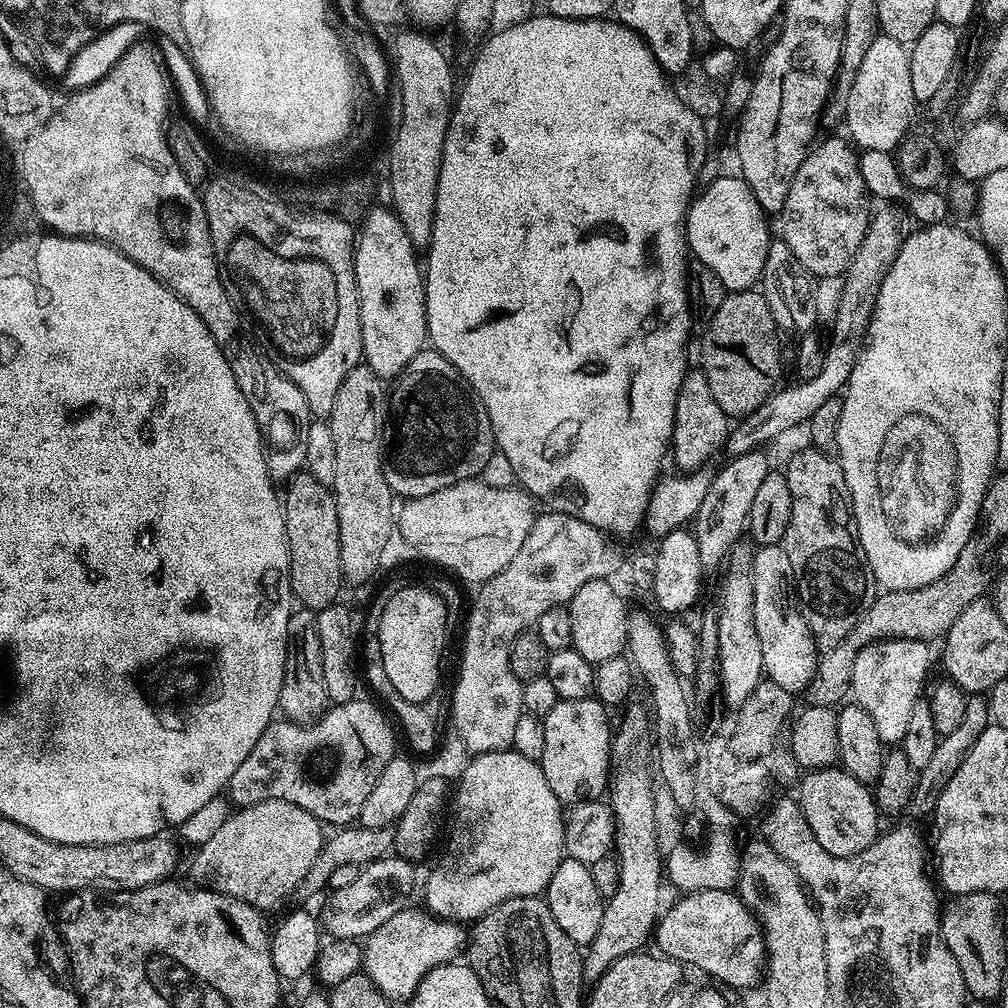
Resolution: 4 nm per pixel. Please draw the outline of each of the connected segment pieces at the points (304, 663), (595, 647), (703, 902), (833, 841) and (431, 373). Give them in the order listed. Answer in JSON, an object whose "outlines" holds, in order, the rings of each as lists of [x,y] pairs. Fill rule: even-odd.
{"outlines":[[[[297,607],[288,623],[288,661],[282,678],[279,711],[298,724],[319,720],[329,707],[326,678],[322,674],[322,638],[318,638],[316,612],[311,608]]],[[[608,578],[586,582],[586,586],[581,586],[578,594],[574,594],[574,598],[566,605],[570,622],[574,626],[572,647],[594,666],[606,662],[606,658],[621,655],[628,647],[630,609],[624,605],[619,590],[612,582]]],[[[703,889],[679,898],[681,900],[656,921],[654,944],[656,940],[660,947],[656,948],[664,956],[684,966],[693,964],[698,971],[717,976],[721,985],[743,989],[753,987],[766,968],[764,931],[760,929],[756,915],[732,890]]],[[[840,766],[814,768],[805,771],[803,775],[798,803],[806,822],[810,822],[810,830],[814,830],[814,838],[822,845],[822,850],[835,856],[862,854],[862,850],[876,841],[876,827],[882,821],[873,789]]],[[[435,350],[420,352],[395,377],[390,395],[386,400],[386,423],[384,426],[384,473],[386,482],[397,497],[411,498],[434,494],[446,486],[454,486],[463,480],[479,477],[482,466],[494,450],[492,423],[479,400],[453,364]]]]}

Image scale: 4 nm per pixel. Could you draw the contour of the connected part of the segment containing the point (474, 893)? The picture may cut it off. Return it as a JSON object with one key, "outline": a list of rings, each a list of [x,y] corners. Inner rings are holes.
{"outline":[[[514,750],[481,752],[471,757],[455,785],[454,796],[455,792],[456,801],[450,804],[452,829],[448,832],[448,845],[424,884],[427,911],[444,921],[475,922],[510,898],[541,895],[566,853],[565,813],[554,790],[550,790],[550,782],[546,782],[546,774],[539,763]]]}

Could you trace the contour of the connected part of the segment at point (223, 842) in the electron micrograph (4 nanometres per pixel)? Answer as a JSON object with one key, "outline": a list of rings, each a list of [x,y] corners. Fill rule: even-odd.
{"outline":[[[263,800],[251,804],[249,808],[233,811],[222,822],[218,831],[195,849],[196,857],[192,860],[192,876],[197,885],[211,888],[224,896],[233,896],[250,906],[261,910],[276,908],[287,896],[292,896],[303,885],[310,866],[314,866],[326,841],[325,825],[314,814],[294,806],[294,802],[285,800]]]}

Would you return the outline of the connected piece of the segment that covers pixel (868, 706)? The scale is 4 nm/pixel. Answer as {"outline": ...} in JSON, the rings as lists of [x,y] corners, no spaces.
{"outline":[[[876,640],[854,658],[851,699],[874,718],[878,738],[896,746],[906,738],[906,729],[914,706],[925,695],[924,679],[932,668],[932,652],[922,640]]]}

